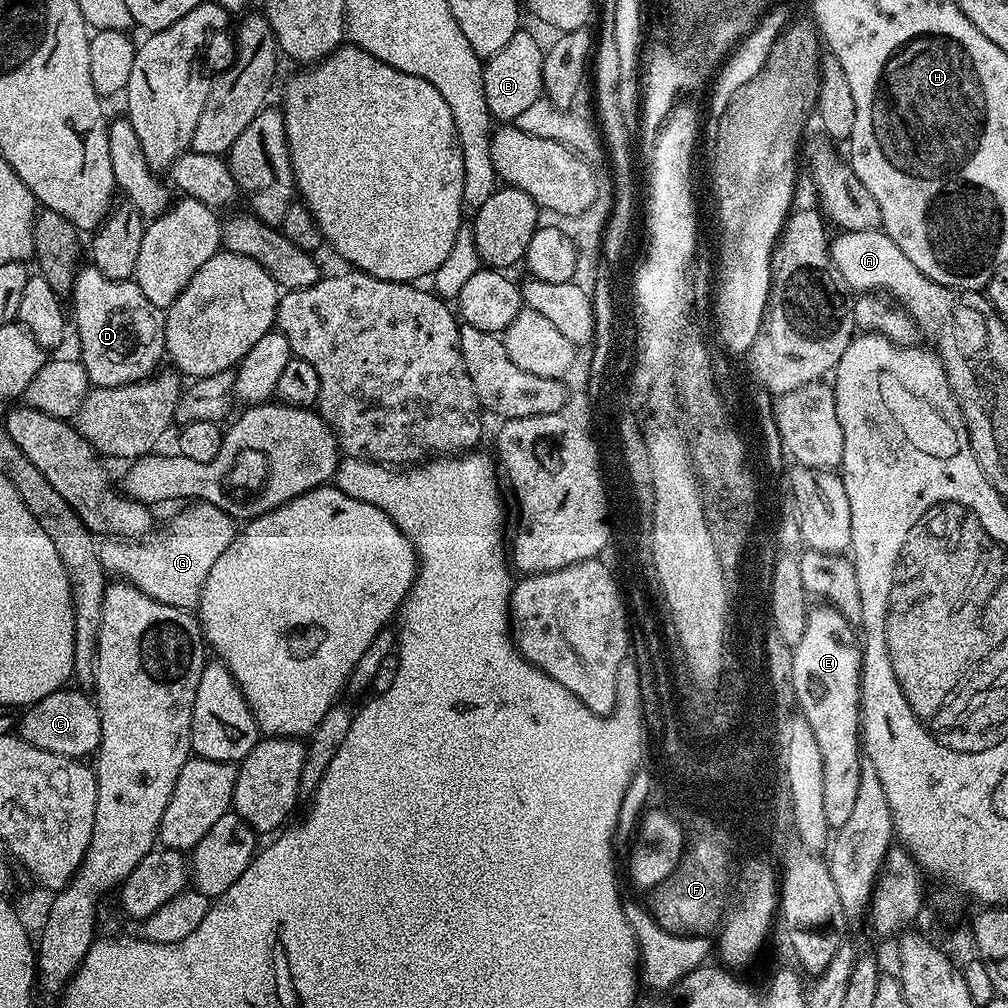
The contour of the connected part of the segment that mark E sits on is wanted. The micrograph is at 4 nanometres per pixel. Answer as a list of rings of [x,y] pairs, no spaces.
[[[814,606],[807,609],[808,624],[805,634],[792,648],[792,688],[799,715],[814,730],[818,750],[822,750],[822,807],[829,829],[841,828],[850,818],[854,797],[858,795],[858,774],[862,759],[862,721],[860,719],[860,674],[862,671],[862,648],[858,636],[852,633],[853,625],[837,608]]]

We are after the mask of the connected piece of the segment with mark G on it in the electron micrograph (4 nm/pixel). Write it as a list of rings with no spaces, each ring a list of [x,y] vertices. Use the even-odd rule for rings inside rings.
[[[199,501],[176,515],[160,532],[155,531],[142,541],[114,538],[99,547],[104,570],[138,588],[152,599],[172,607],[195,609],[200,602],[206,575],[219,555],[230,546],[238,528],[235,519],[220,507]]]

